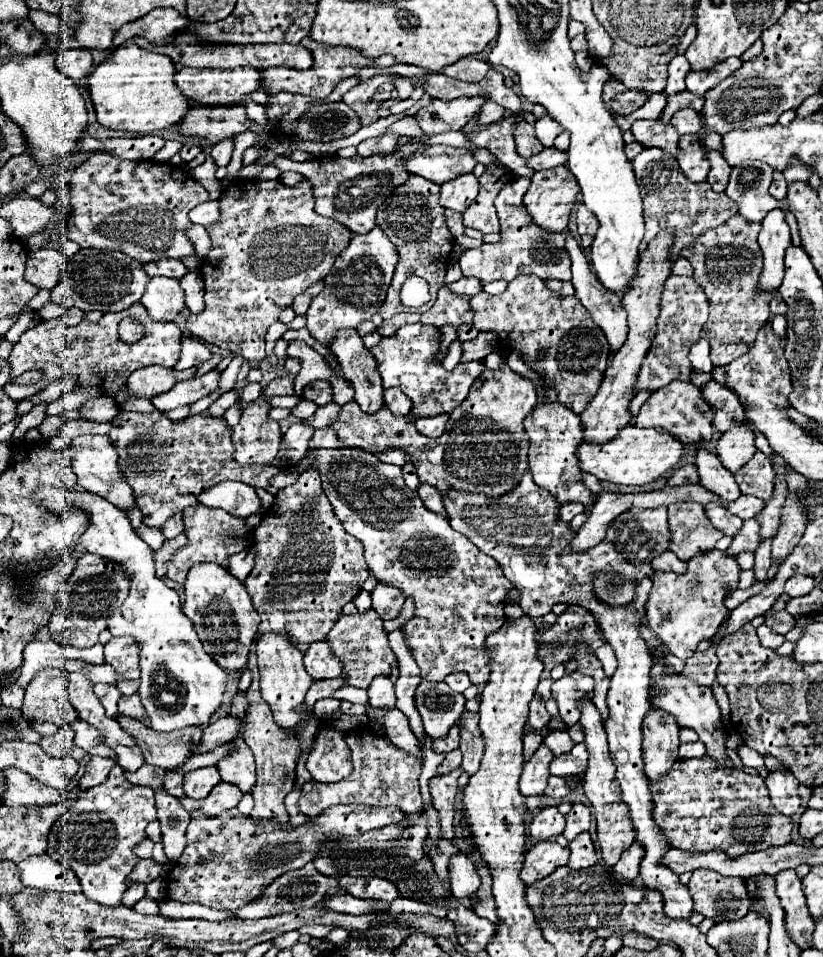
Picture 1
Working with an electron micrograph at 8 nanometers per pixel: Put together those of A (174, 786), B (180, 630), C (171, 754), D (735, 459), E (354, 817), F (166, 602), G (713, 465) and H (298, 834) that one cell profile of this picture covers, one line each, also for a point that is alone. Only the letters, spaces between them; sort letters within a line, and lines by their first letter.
A
B F
C
D
E H
G

